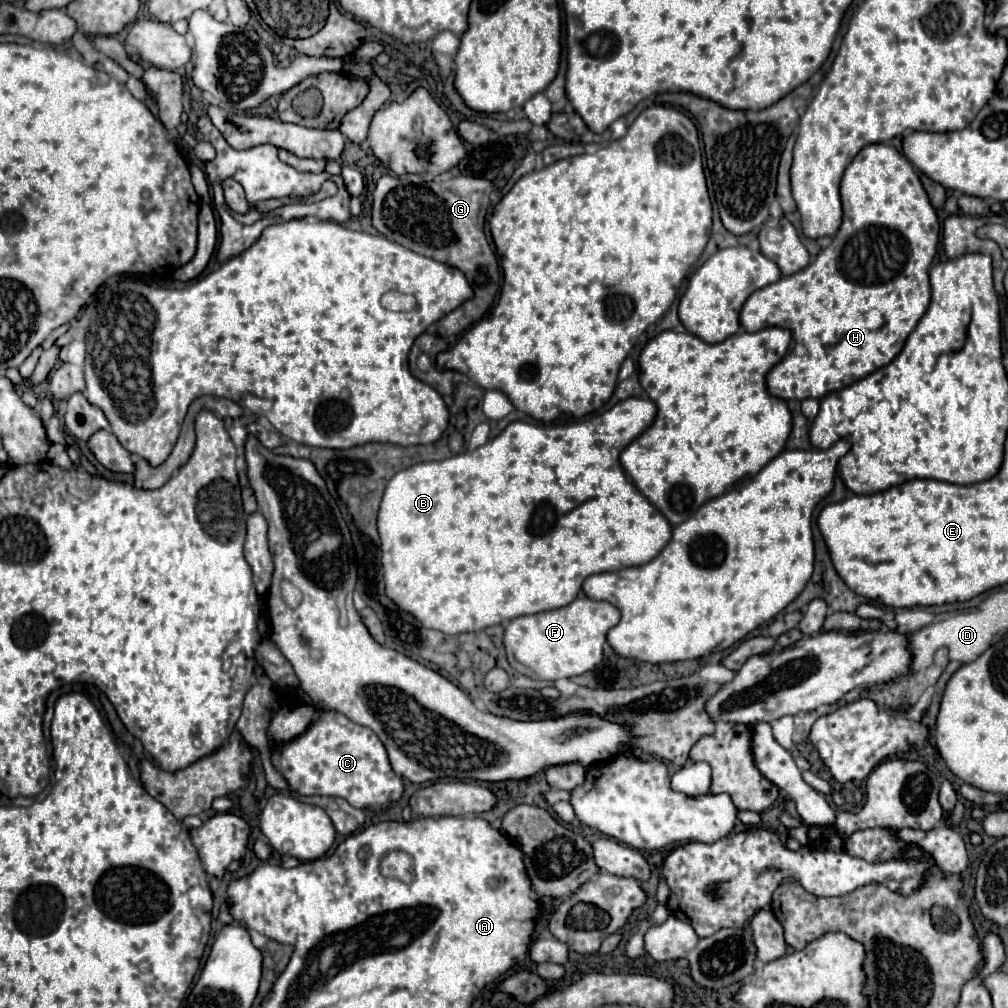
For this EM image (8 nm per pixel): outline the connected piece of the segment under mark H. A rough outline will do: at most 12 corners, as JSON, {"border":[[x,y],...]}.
{"border":[[886,144],[844,172],[844,222],[756,290],[792,330],[766,376],[822,398],[888,366],[930,304],[940,222]]}

